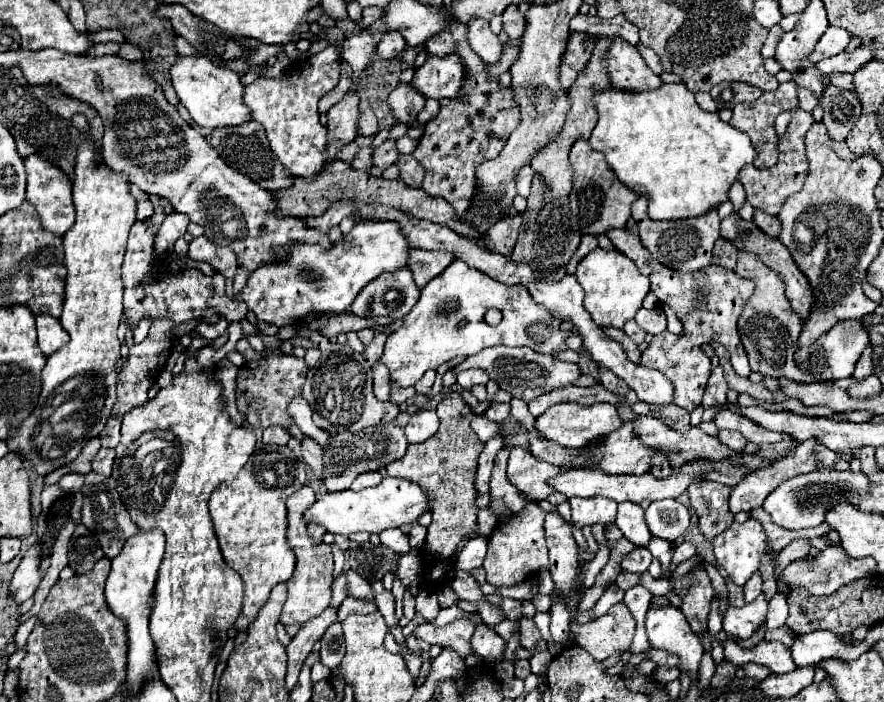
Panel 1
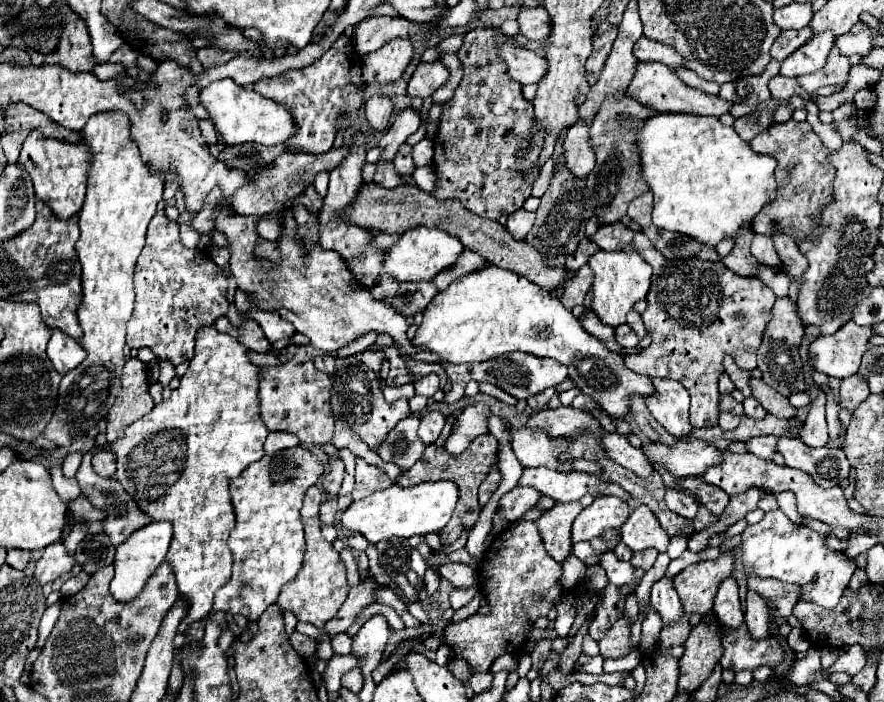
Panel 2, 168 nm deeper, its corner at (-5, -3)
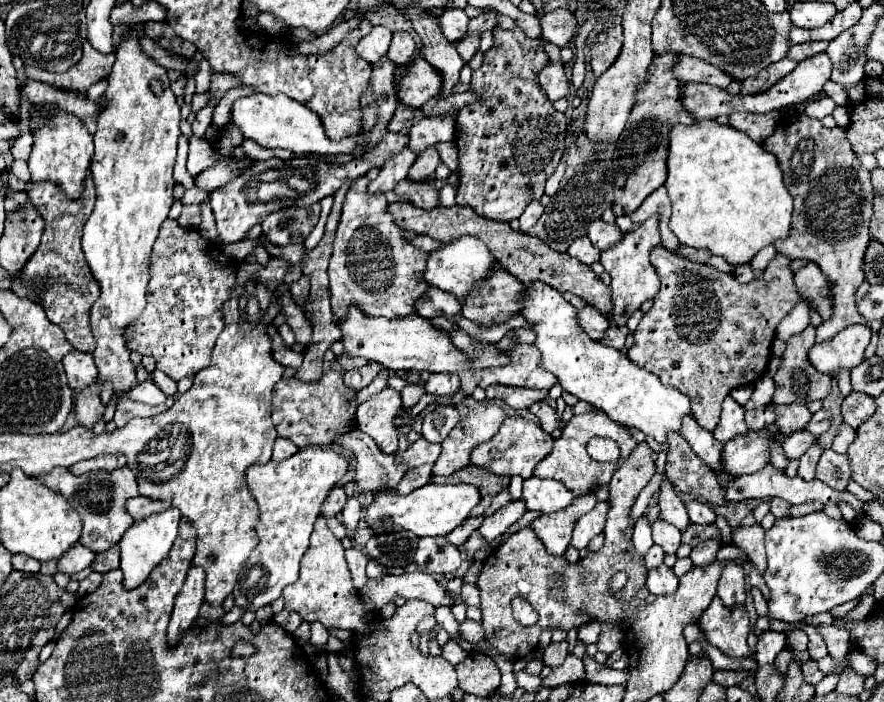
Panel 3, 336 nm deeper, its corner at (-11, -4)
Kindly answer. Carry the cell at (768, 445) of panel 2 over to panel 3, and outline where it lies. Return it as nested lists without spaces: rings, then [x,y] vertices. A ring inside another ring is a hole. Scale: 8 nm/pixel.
[[[805,430],[791,434],[789,438],[785,438],[785,440],[783,440],[783,450],[785,450],[785,456],[787,456],[789,460],[801,458],[801,454],[805,454],[805,450],[807,450],[813,442],[817,442],[817,438],[819,438],[819,436],[809,434],[809,432],[805,432]]]

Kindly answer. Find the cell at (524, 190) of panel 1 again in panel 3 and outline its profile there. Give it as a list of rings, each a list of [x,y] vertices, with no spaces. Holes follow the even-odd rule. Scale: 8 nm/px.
[[[561,162],[561,164],[557,166],[555,174],[547,180],[547,186],[545,186],[545,194],[547,194],[547,196],[553,196],[553,194],[557,192],[557,188],[559,188],[559,182],[561,182],[563,174],[565,174],[565,162]]]

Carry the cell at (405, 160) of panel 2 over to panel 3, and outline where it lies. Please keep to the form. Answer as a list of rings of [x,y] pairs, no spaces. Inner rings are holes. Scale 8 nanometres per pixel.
[[[437,148],[425,150],[425,152],[415,160],[415,164],[411,166],[409,178],[411,178],[411,180],[423,180],[423,178],[429,178],[429,176],[435,172],[435,168],[439,166],[439,162],[441,162],[441,158],[439,158]]]

